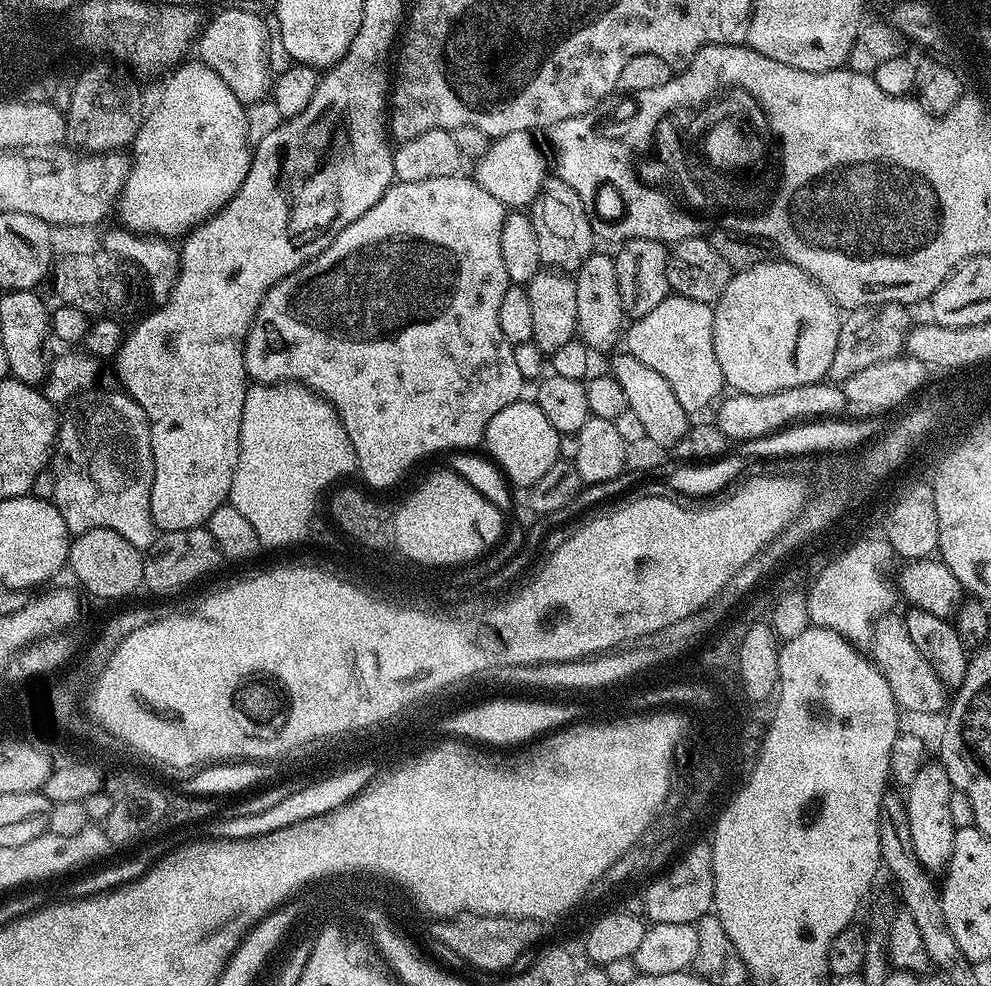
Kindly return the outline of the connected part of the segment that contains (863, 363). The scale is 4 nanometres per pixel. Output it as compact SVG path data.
M871 304L865 308L851 309L841 319L838 330L838 347L834 350L834 362L830 362L827 379L843 382L860 370L878 366L878 362L893 360L905 351L910 331L909 309L902 304Z

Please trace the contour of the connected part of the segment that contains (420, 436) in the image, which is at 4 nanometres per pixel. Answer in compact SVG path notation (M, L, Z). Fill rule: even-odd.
M457 174L450 178L426 178L426 182L393 182L386 190L386 194L382 194L382 198L378 202L374 202L374 206L370 206L370 210L366 210L366 214L362 214L362 218L358 218L358 222L350 222L350 226L346 226L346 230L342 230L342 234L338 234L338 238L334 238L334 242L330 242L330 246L326 246L326 250L322 250L322 254L315 256L309 264L304 264L294 274L279 280L268 291L266 298L260 304L260 309L256 311L252 329L248 331L248 341L244 344L244 365L248 371L249 381L258 384L277 382L306 384L312 391L320 393L335 408L336 413L340 416L340 421L344 423L346 434L354 446L356 467L362 470L365 485L372 490L388 488L391 484L398 483L407 474L408 468L414 467L423 456L432 456L435 452L446 451L447 448L472 450L475 449L475 444L483 445L484 431L486 426L490 426L490 418L494 418L494 414L498 414L498 410L506 410L506 406L510 406L515 400L521 399L525 395L526 382L518 371L518 366L514 363L514 345L506 338L506 334L502 334L502 326L498 326L498 310L502 307L502 298L510 287L506 265L502 262L502 222L506 215L506 205L498 202L498 198L486 194L486 190L482 190L482 186L471 175L464 175Z

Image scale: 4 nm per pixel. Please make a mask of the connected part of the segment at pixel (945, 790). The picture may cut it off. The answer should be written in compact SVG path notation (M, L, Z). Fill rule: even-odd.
M925 762L914 774L914 782L907 785L906 807L910 822L910 842L914 842L914 854L927 872L940 874L950 862L950 854L954 848L956 827L950 822L950 798L954 789L946 774L943 764Z

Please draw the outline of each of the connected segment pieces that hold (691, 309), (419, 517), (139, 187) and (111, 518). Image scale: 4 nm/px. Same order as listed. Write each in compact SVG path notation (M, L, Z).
M669 294L650 314L637 316L627 325L627 355L646 362L650 370L658 370L674 390L678 402L690 414L700 412L726 385L718 354L714 354L713 305L694 302L694 298Z
M451 470L436 472L429 480L424 480L404 501L400 509L391 517L391 539L394 541L395 551L401 552L408 560L416 564L429 564L432 568L444 568L447 564L464 566L477 558L484 556L489 550L500 544L506 532L505 513L499 512L470 482L466 482L460 475Z
M181 63L168 76L173 75L165 82L160 101L153 108L151 105L144 125L130 145L130 167L118 199L119 223L129 232L147 234L152 238L183 237L228 205L230 198L238 194L252 164L253 149L248 141L245 105L234 98L234 90L230 90L210 66L186 63Z
M89 390L68 401L62 412L60 435L56 438L50 471L54 478L52 500L62 514L69 533L79 534L96 527L117 531L126 541L147 550L156 541L158 529L150 510L154 482L154 454L150 446L150 426L142 406L123 391Z

